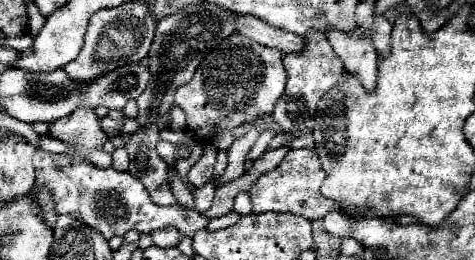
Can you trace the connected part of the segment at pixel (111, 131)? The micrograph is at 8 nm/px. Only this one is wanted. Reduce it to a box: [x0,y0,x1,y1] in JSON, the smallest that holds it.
[101,117,123,139]

